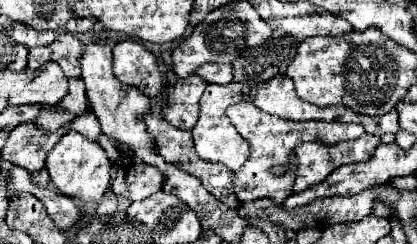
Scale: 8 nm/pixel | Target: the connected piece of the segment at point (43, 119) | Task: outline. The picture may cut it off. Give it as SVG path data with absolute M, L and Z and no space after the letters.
M42 106L40 116L36 118L36 124L42 132L56 132L58 128L72 122L72 116L66 116L64 112L58 112L54 106Z

